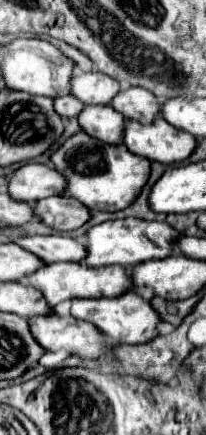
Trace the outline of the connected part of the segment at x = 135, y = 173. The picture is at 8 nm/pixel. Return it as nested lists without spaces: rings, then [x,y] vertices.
[[[84,131],[76,133],[52,153],[54,167],[66,177],[66,193],[84,203],[90,211],[120,211],[134,203],[150,177],[150,161],[130,153],[124,145],[106,145]]]

